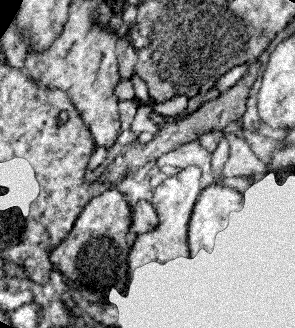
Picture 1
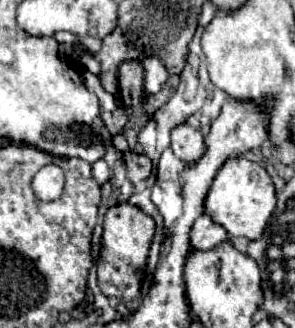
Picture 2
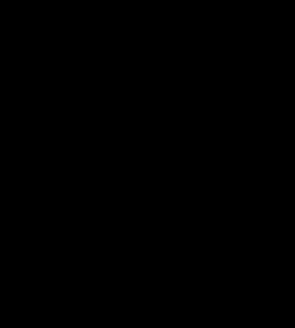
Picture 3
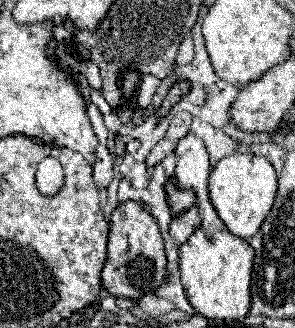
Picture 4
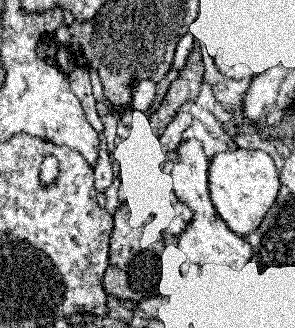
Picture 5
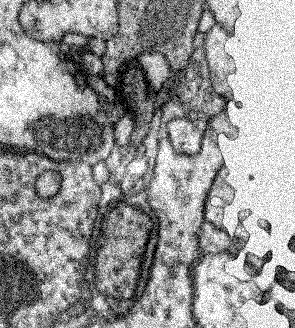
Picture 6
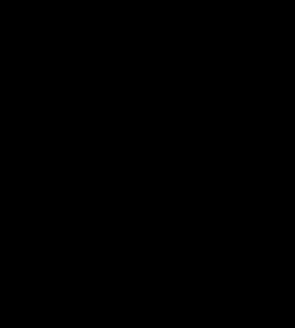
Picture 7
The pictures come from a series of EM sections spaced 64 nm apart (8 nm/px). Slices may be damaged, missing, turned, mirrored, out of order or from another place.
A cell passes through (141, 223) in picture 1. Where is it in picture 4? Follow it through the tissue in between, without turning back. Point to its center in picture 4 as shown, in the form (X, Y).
(182, 226)

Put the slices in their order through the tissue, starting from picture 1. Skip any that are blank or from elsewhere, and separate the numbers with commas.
1, 5, 4, 2, 6

